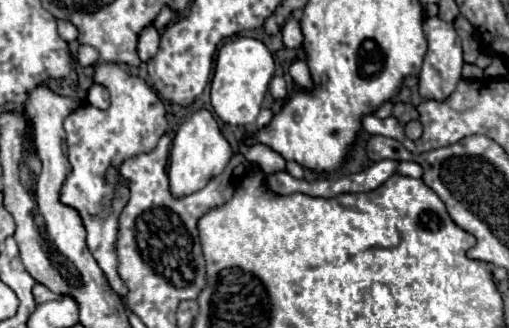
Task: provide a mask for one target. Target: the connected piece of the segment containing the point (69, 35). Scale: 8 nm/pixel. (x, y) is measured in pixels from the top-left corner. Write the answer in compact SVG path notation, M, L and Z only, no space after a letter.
M58 21L58 35L64 39L64 41L74 41L78 37L78 31L76 27L70 23L70 21Z

